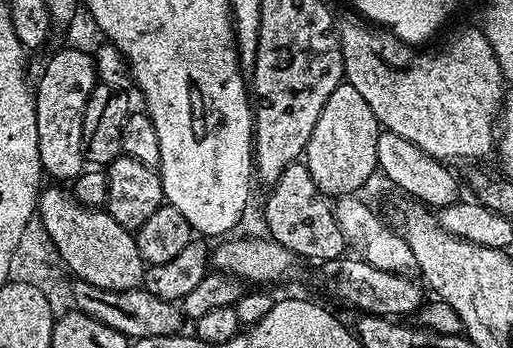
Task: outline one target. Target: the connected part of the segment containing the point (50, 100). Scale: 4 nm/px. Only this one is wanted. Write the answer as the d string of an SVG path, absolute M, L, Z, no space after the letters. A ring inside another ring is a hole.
M78 47L58 51L46 63L38 83L33 88L36 109L36 137L40 145L40 165L51 180L73 181L84 170L84 109L92 89L99 82L94 68L94 55Z

